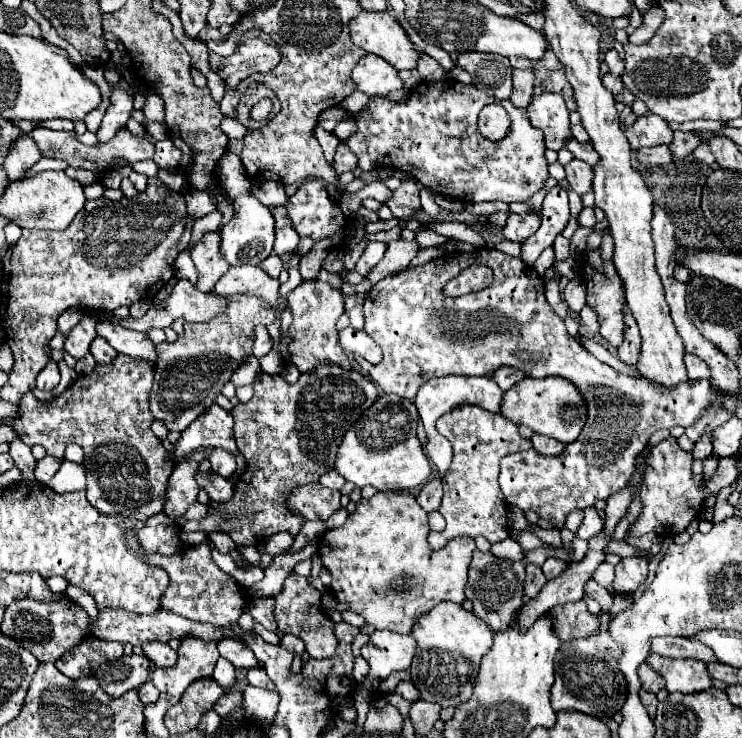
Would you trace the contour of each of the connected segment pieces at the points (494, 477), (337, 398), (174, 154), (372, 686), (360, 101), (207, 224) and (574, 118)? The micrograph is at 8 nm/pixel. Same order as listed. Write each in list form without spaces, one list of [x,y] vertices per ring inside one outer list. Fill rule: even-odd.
[[[462,403],[442,415],[436,423],[438,433],[442,433],[454,449],[452,463],[448,471],[442,475],[442,487],[444,497],[440,511],[446,519],[446,529],[442,533],[430,533],[428,541],[432,547],[442,547],[448,543],[448,539],[468,535],[484,535],[491,544],[502,541],[510,536],[508,525],[508,505],[502,499],[502,491],[498,483],[498,471],[500,471],[500,459],[504,455],[526,451],[532,447],[528,439],[522,439],[516,425],[502,417],[494,415],[478,405]],[[498,497],[501,499],[498,500]]]
[[[322,367],[320,371],[302,373],[298,383],[288,385],[280,375],[262,373],[254,383],[254,397],[248,403],[240,403],[232,409],[234,417],[234,437],[238,449],[246,457],[246,471],[240,477],[242,485],[234,485],[234,495],[226,503],[208,503],[208,517],[202,521],[188,521],[182,531],[224,531],[228,533],[236,545],[258,545],[258,541],[268,539],[274,533],[288,531],[292,537],[298,535],[304,519],[290,515],[286,507],[286,495],[306,483],[316,483],[316,479],[334,467],[338,443],[342,435],[350,429],[350,425],[376,401],[378,391],[376,385],[370,383],[358,371],[342,371],[340,367]]]
[[[165,139],[155,143],[156,153],[154,161],[162,169],[176,169],[182,157],[182,151],[174,146],[171,139]]]
[[[374,631],[370,635],[370,639],[360,649],[360,655],[370,665],[370,673],[354,693],[354,699],[360,699],[358,715],[366,717],[366,699],[370,699],[370,693],[378,689],[380,679],[386,679],[390,673],[404,671],[410,667],[414,647],[416,643],[412,635],[400,635],[394,631]]]
[[[352,93],[352,95],[348,95],[348,97],[340,103],[340,107],[344,109],[344,119],[352,119],[368,101],[370,101],[370,97],[366,97],[366,95],[362,95],[362,93]]]
[[[214,209],[212,213],[204,215],[202,219],[198,219],[198,223],[194,223],[192,239],[190,239],[190,241],[194,243],[194,239],[198,239],[198,235],[204,235],[206,231],[218,231],[220,221],[222,221],[222,211],[220,211],[220,209]]]
[[[576,111],[570,113],[570,123],[572,123],[572,135],[574,135],[574,139],[580,141],[580,143],[586,143],[588,141],[588,135],[586,135],[586,131],[584,131],[584,127],[582,127]]]

